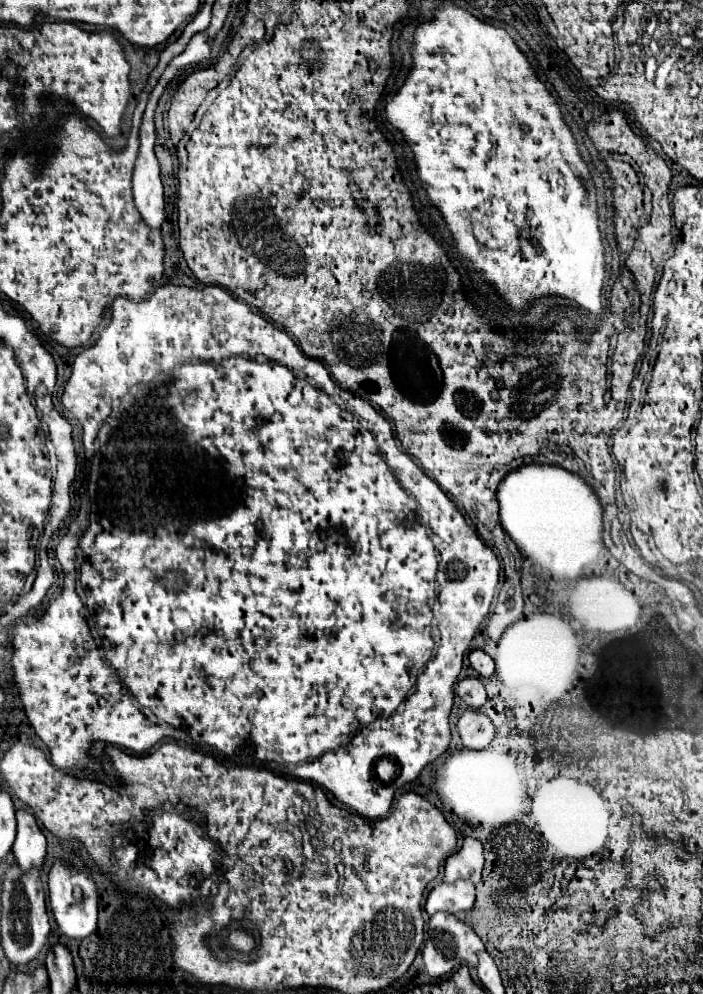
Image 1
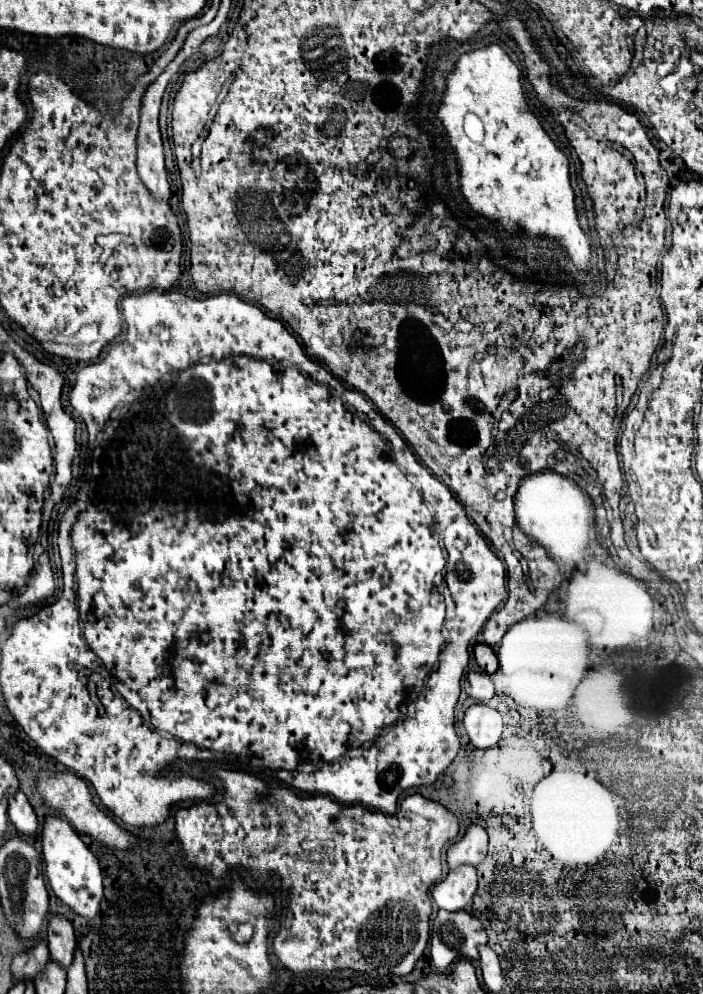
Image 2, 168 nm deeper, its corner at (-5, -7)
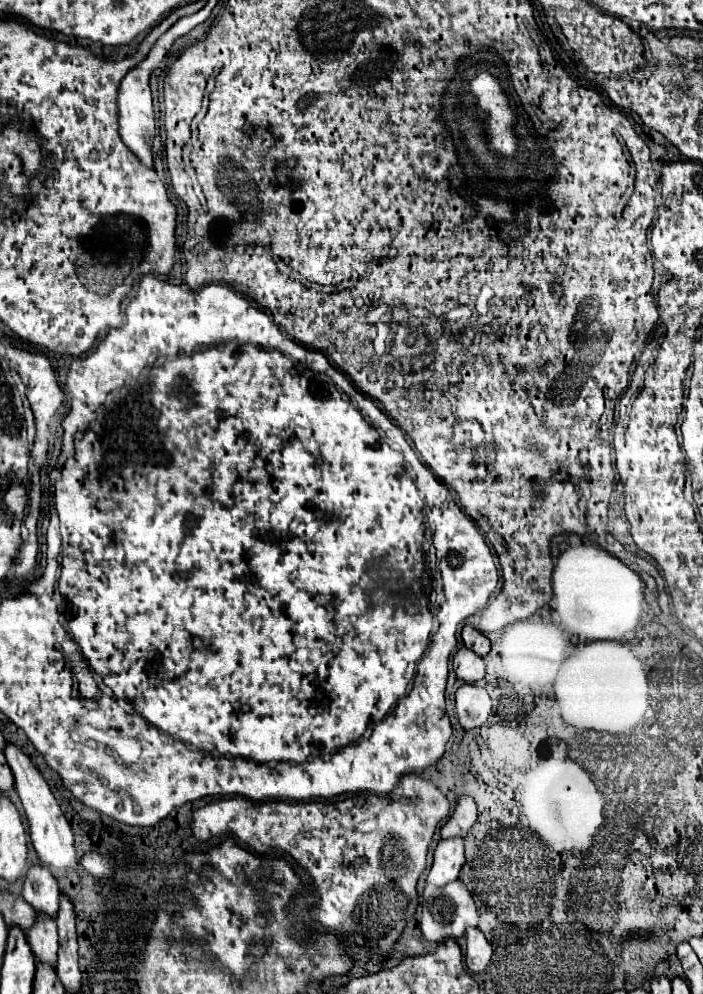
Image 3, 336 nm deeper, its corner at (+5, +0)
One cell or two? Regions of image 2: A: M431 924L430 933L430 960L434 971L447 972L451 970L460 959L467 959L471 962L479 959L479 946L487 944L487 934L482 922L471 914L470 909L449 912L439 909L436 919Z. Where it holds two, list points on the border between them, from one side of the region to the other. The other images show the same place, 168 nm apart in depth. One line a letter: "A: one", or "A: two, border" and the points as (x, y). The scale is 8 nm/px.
A: one

